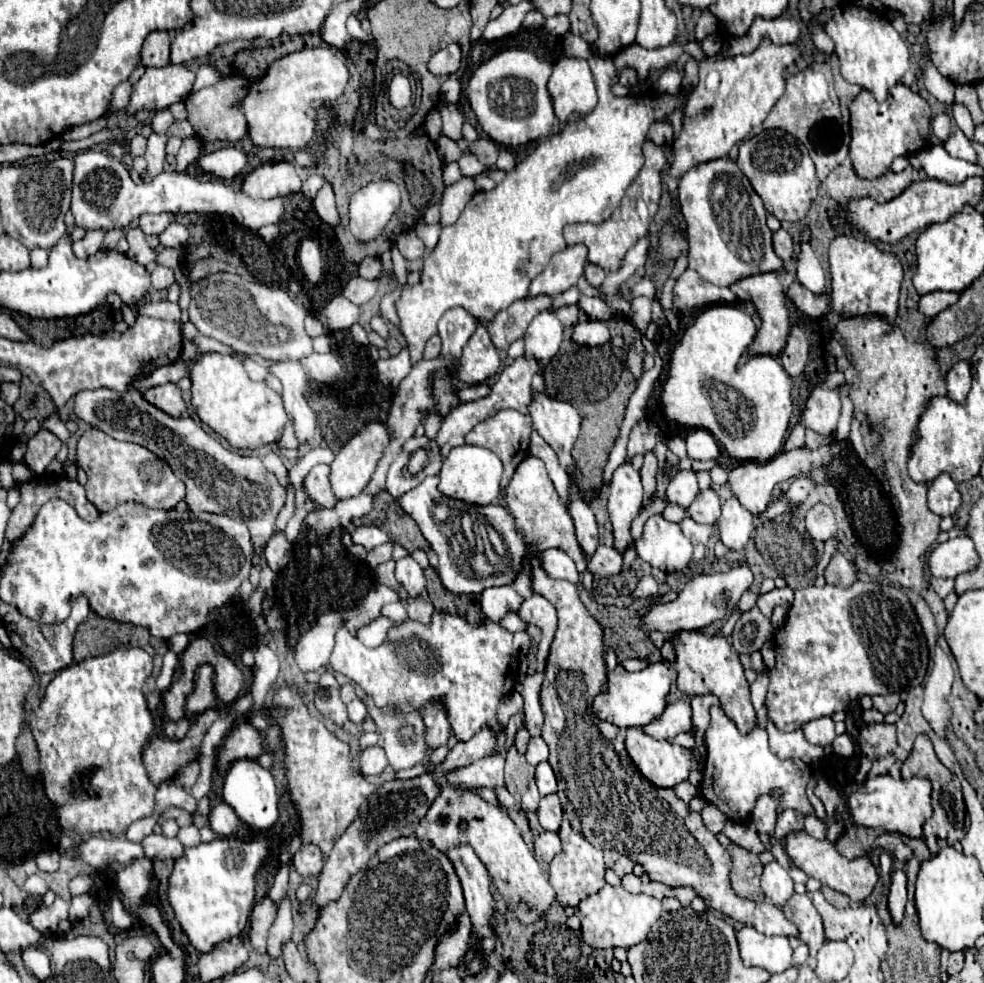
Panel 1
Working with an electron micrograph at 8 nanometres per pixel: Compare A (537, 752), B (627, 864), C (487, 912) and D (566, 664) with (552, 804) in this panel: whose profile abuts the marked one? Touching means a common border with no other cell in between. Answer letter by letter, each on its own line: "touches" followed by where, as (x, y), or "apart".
A: apart
B: apart
C: apart
D: touches (561, 820)

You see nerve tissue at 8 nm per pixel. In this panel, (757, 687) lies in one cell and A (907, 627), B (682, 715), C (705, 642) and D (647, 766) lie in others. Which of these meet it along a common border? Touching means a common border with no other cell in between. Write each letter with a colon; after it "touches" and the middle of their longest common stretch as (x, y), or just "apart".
A: touches (765, 699)
B: apart
C: touches (752, 704)
D: apart

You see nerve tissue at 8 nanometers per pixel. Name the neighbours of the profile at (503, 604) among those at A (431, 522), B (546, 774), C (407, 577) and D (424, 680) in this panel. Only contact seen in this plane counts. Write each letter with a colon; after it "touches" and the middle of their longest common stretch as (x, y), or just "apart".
A: touches (493, 586)
B: apart
C: apart
D: touches (491, 620)

